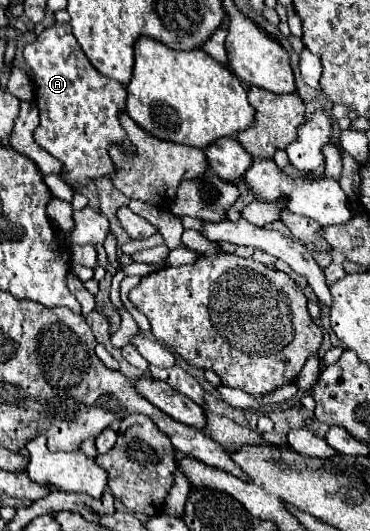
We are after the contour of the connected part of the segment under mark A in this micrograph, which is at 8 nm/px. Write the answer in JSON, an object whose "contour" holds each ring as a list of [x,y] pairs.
{"contour":[[[55,23],[43,29],[33,43],[25,45],[23,59],[37,83],[35,103],[39,107],[39,127],[33,137],[41,149],[63,165],[61,181],[77,189],[99,177],[111,179],[117,167],[109,157],[109,147],[117,145],[129,155],[135,153],[133,143],[119,123],[119,113],[127,109],[125,85],[103,77],[89,63],[69,23]]]}

